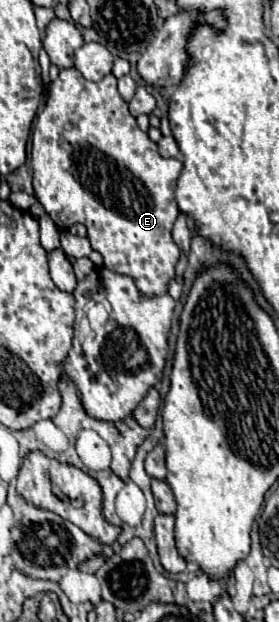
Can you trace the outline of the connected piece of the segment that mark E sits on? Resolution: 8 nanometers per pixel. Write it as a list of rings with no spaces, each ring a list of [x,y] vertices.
[[[75,66],[61,70],[51,86],[49,102],[37,116],[31,168],[35,196],[59,228],[65,230],[75,222],[85,224],[93,250],[101,252],[109,270],[133,276],[137,288],[145,296],[167,292],[167,282],[175,276],[175,264],[181,256],[177,244],[171,240],[171,228],[179,216],[175,186],[183,162],[159,156],[157,144],[139,130],[135,118],[127,110],[127,102],[119,96],[115,76],[109,74],[93,82],[83,78]]]

